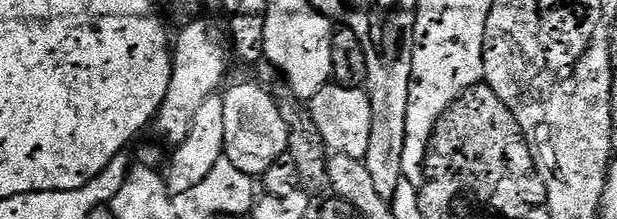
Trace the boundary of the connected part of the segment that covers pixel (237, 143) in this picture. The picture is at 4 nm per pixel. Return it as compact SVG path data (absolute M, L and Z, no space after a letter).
M238 83L222 95L224 101L224 158L236 169L253 177L261 177L273 163L279 162L288 151L288 127L273 94L254 83Z

